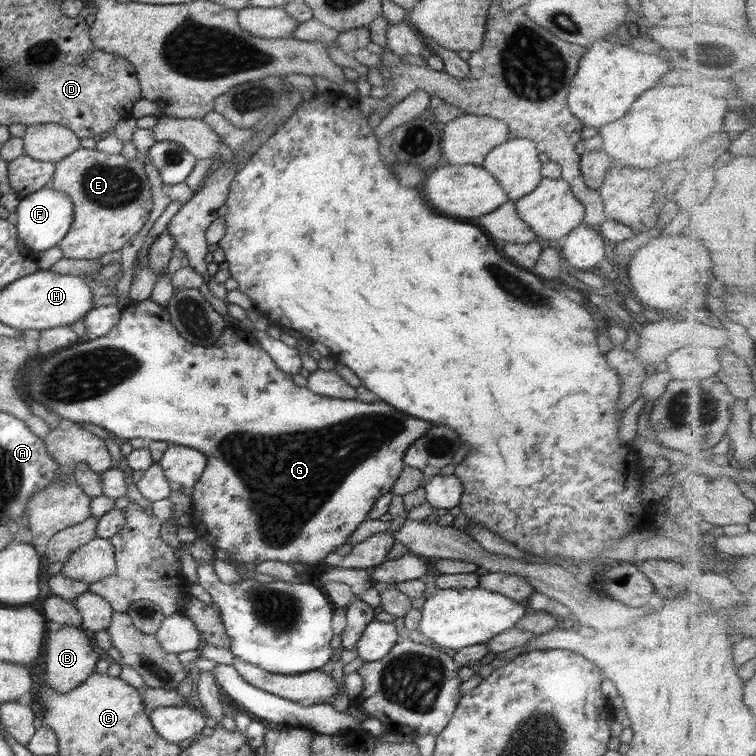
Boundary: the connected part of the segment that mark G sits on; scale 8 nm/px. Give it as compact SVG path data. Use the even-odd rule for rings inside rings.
M149 299L132 302L123 311L119 321L113 328L100 337L89 337L89 342L75 342L66 349L60 349L48 355L43 362L33 368L25 368L20 376L20 390L23 398L31 403L41 403L52 413L62 418L64 424L95 424L107 432L112 432L119 438L142 438L145 442L157 440L168 442L171 445L186 446L203 453L206 464L200 474L200 480L189 491L191 500L191 517L195 537L203 538L210 546L229 553L229 560L239 567L246 563L255 566L261 562L273 561L285 564L304 563L317 565L323 562L328 554L345 543L355 528L366 521L367 514L373 504L384 494L390 491L404 467L403 452L415 438L425 434L433 424L413 418L386 402L365 403L360 400L345 400L329 398L313 394L307 387L297 386L293 383L291 375L287 374L273 363L273 359L258 345L249 344L241 339L239 334L231 328L225 327L220 337L209 346L189 344L179 336L175 327L169 321L166 307Z

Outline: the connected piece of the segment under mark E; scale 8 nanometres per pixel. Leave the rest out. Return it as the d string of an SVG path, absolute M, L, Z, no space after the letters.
M79 148L56 162L53 176L47 186L51 190L59 190L67 194L73 204L73 222L65 236L57 243L63 258L95 261L105 252L119 250L131 236L137 234L141 226L147 222L153 206L150 180L145 175L144 169L145 166L138 157L127 159L121 154L107 155L95 149L83 148Z

